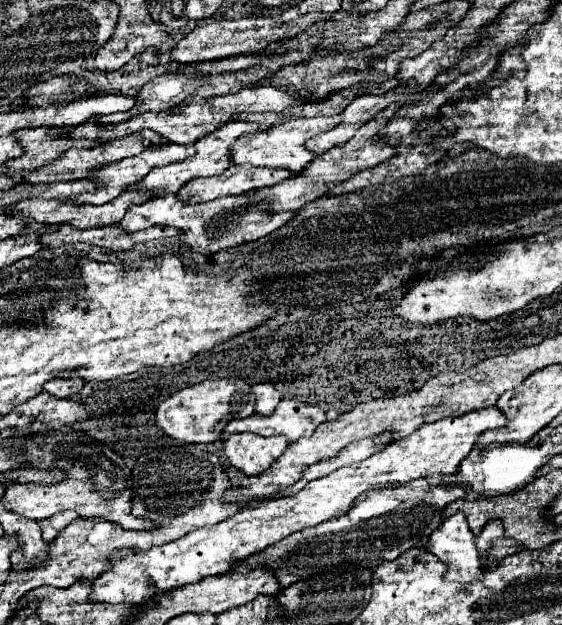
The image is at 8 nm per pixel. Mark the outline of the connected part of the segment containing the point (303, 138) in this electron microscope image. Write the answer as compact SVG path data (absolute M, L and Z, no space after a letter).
M339 116L305 118L305 120L289 120L287 124L281 124L269 130L257 130L257 132L243 134L233 142L231 162L267 166L267 168L287 168L291 172L301 172L313 160L313 154L305 150L305 142L323 130L331 130L335 124L339 124Z

